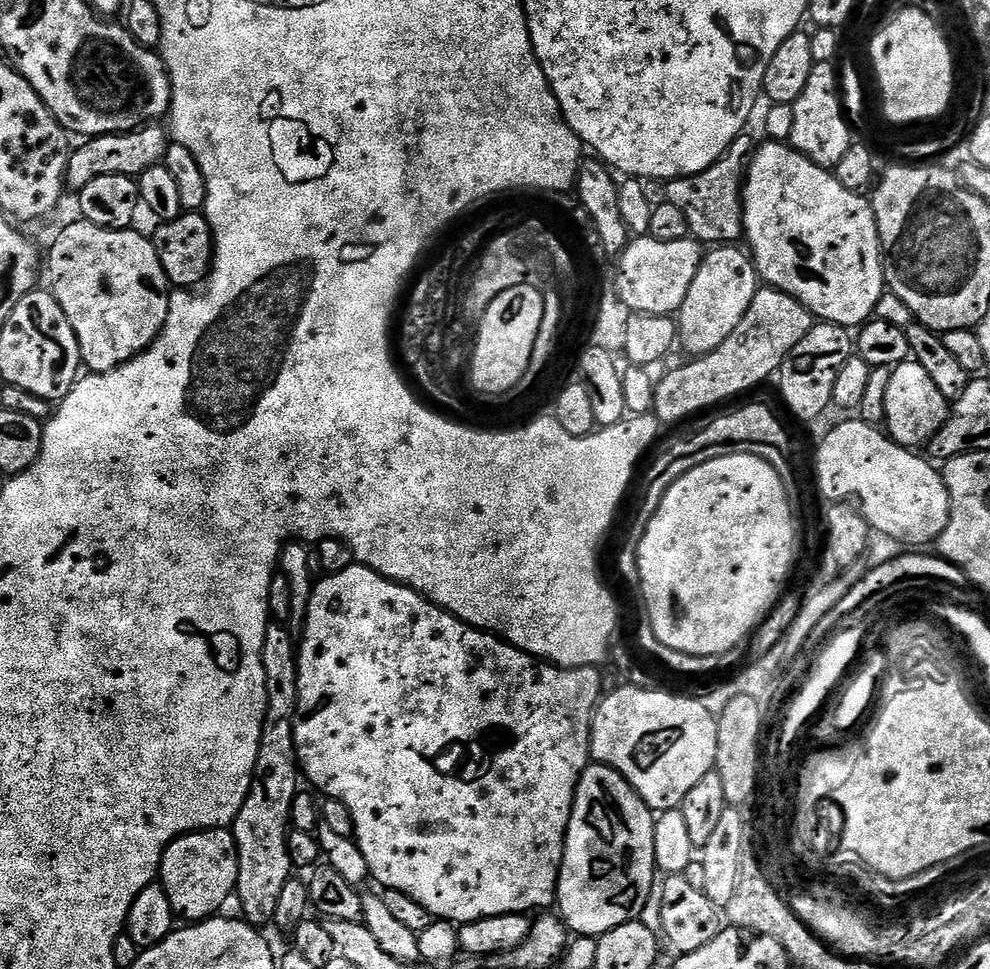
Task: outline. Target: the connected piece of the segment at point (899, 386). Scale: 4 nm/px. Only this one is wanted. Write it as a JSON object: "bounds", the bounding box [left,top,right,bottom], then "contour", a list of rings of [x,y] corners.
{"bounds":[884,362,950,450],"contour":[[[905,362],[896,365],[892,369],[890,386],[886,386],[886,414],[884,424],[887,435],[892,437],[895,444],[913,450],[927,445],[928,441],[942,430],[944,423],[948,421],[950,401],[944,397],[942,390],[934,386],[934,378],[922,370],[922,366],[915,362]]]}

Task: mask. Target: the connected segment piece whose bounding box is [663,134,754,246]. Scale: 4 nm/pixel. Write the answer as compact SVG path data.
M748 134L741 135L738 149L729 150L721 156L714 166L702 170L702 174L683 176L669 180L663 185L663 199L669 204L678 206L686 218L689 237L699 240L704 246L728 246L742 228L742 181L746 175L746 158L751 157L754 143Z

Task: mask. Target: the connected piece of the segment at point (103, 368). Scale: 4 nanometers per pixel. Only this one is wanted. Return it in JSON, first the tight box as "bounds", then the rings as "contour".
{"bounds":[46,218,170,373],"contour":[[[83,218],[77,221],[66,225],[57,234],[52,249],[46,252],[47,287],[58,306],[62,306],[62,314],[66,314],[70,326],[74,326],[83,367],[89,373],[109,372],[139,356],[158,339],[168,317],[170,285],[147,235],[137,230],[103,228]]]}

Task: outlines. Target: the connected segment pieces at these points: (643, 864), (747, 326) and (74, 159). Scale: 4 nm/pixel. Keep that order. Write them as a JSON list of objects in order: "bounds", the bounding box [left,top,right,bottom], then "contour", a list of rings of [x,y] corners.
[{"bounds":[556,763,658,938],"contour":[[[589,763],[576,784],[572,817],[564,839],[564,861],[560,864],[560,883],[556,886],[558,916],[569,933],[599,938],[642,914],[650,890],[657,887],[658,869],[654,858],[656,816],[647,802],[624,779],[624,775],[605,764]]]},{"bounds":[652,287,813,426],"contour":[[[761,287],[754,302],[750,302],[750,310],[746,310],[742,322],[734,326],[734,334],[730,334],[722,346],[705,356],[689,359],[689,364],[678,365],[655,381],[652,412],[656,419],[664,426],[680,424],[695,412],[704,412],[723,400],[732,400],[771,376],[773,379],[790,350],[810,334],[813,323],[812,311],[802,306],[802,302],[777,288]]]},{"bounds":[67,123,170,190],"contour":[[[159,123],[146,124],[143,128],[135,132],[119,132],[118,134],[110,134],[109,136],[94,136],[83,141],[81,148],[73,147],[68,158],[68,179],[67,187],[73,190],[85,188],[90,182],[94,182],[94,178],[102,178],[103,176],[131,176],[138,178],[146,170],[150,170],[150,166],[161,163],[170,143],[170,136],[167,131],[160,129]]]}]

